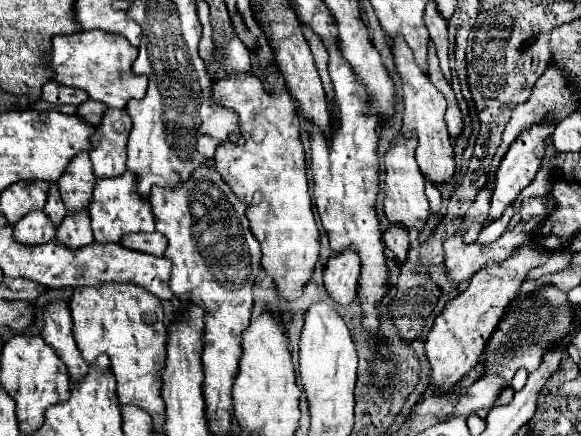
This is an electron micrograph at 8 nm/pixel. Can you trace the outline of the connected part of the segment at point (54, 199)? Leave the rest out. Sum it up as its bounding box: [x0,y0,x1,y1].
[45,183,67,227]

